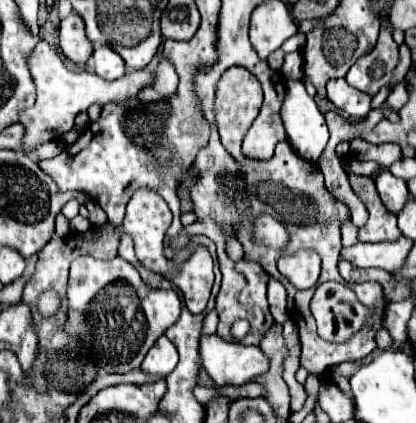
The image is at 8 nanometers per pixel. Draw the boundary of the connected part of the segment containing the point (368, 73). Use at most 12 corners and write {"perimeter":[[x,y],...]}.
{"perimeter":[[382,28],[374,50],[358,58],[346,82],[378,94],[398,64],[392,32]]}

